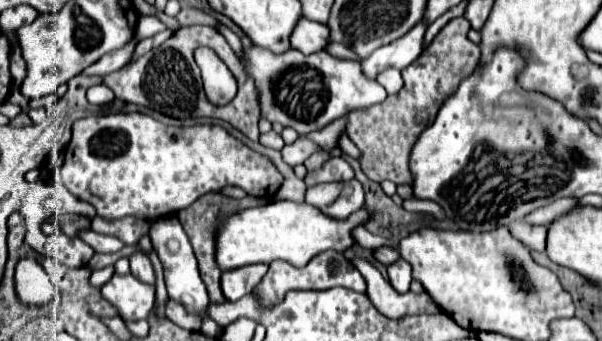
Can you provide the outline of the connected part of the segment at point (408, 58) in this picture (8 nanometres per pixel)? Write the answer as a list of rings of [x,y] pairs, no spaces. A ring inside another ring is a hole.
[[[415,25],[399,41],[393,41],[391,45],[385,45],[385,47],[379,47],[377,51],[373,51],[367,59],[361,61],[361,69],[363,69],[365,77],[377,79],[377,75],[383,69],[409,67],[423,51],[423,35],[425,35],[423,25]]]

